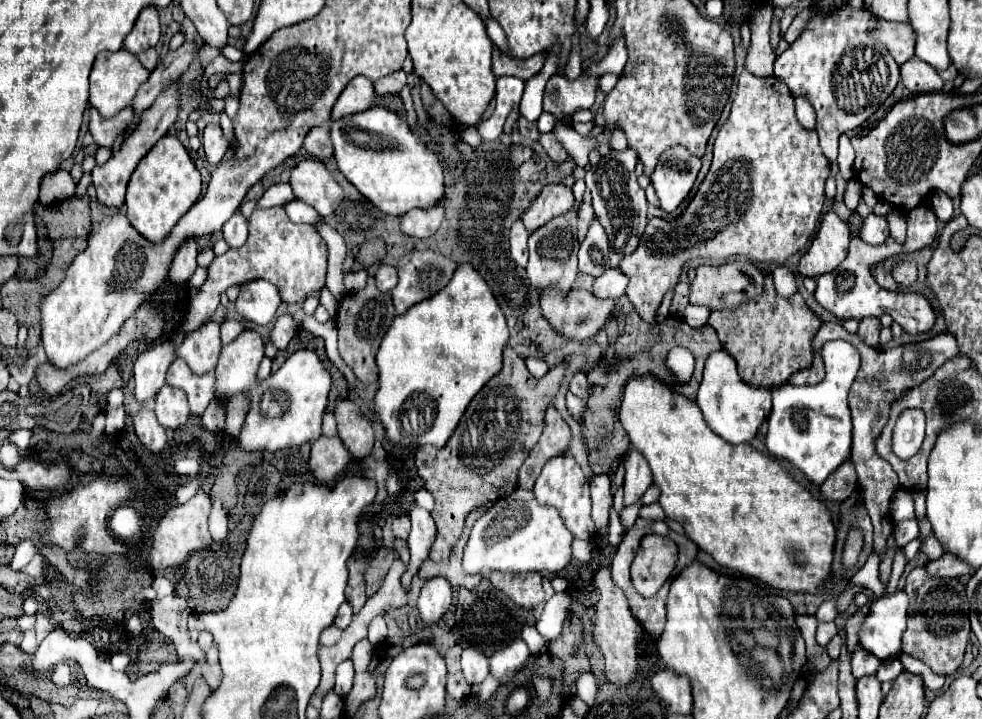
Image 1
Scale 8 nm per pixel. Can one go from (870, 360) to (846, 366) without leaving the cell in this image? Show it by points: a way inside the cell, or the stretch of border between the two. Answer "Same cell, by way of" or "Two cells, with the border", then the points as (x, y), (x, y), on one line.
Two cells, with the border (823, 348), (827, 342), (841, 339), (852, 344), (860, 354), (860, 368), (848, 393), (848, 405), (852, 420), (851, 446)

